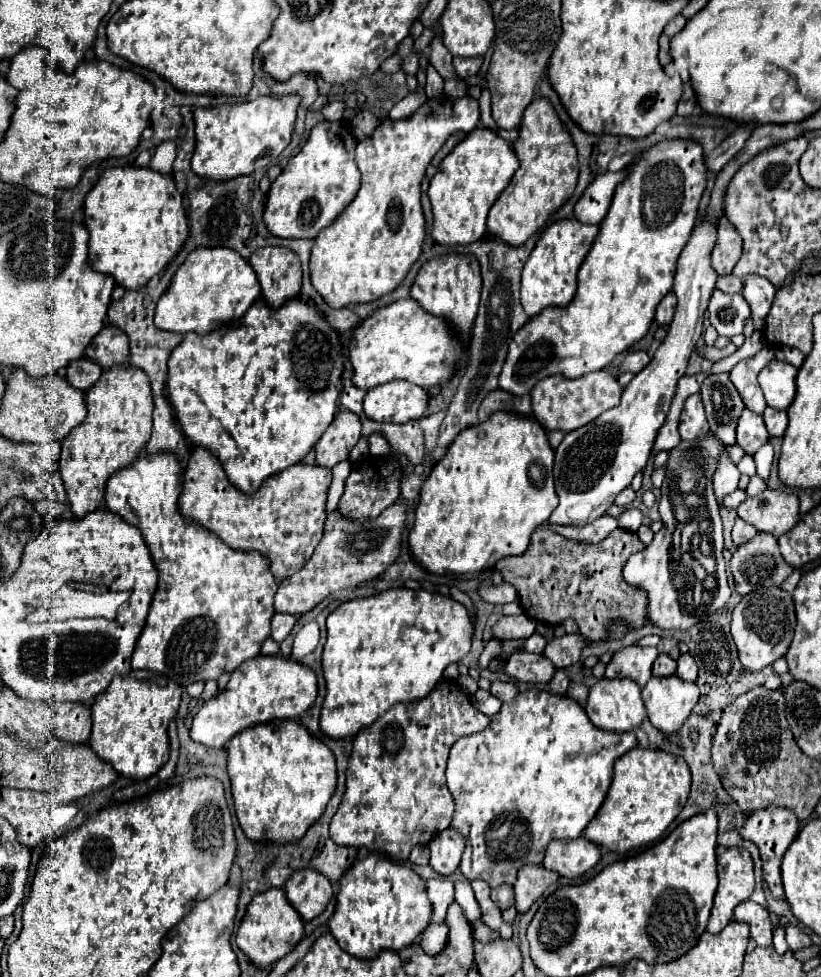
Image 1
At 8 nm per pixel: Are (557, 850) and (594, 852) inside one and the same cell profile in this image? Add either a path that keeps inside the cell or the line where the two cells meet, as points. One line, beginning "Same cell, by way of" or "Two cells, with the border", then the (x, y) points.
Same cell, by way of (564, 858), (585, 854)

